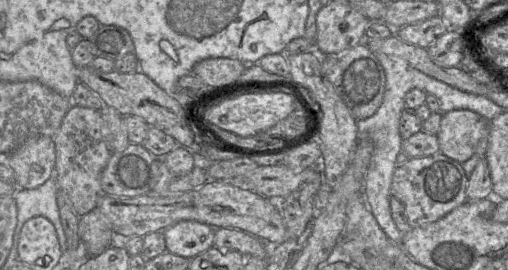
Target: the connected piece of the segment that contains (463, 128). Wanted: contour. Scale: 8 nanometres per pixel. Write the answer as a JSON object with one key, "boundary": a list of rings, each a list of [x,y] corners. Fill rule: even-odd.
{"boundary":[[[454,110],[443,115],[440,129],[437,133],[440,153],[463,163],[476,152],[481,138],[487,134],[488,142],[490,135],[490,121],[470,110]]]}

